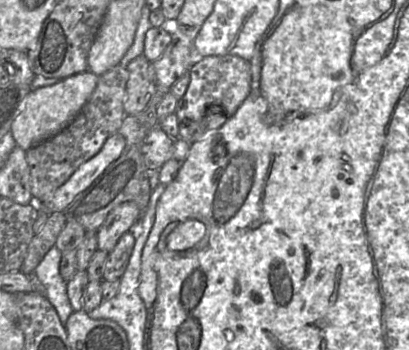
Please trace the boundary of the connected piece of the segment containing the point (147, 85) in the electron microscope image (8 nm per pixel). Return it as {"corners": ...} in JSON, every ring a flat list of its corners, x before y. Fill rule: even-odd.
{"corners":[[142,54,127,66,124,111,126,115,142,112,157,91,153,64]]}

